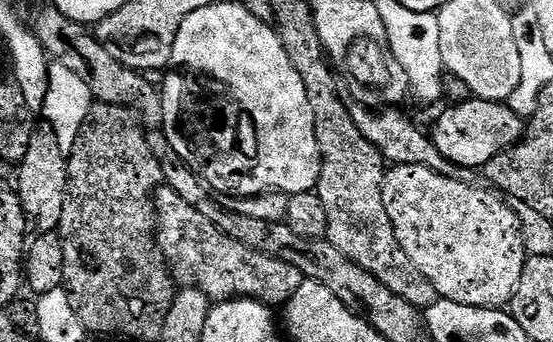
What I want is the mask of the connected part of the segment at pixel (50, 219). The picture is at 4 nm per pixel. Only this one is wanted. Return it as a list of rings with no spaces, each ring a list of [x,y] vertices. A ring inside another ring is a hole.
[[[36,124],[33,139],[29,143],[29,155],[25,155],[17,172],[17,192],[30,228],[38,234],[56,232],[67,198],[67,163],[65,154],[61,151],[61,143],[57,143],[57,135],[51,125]]]

